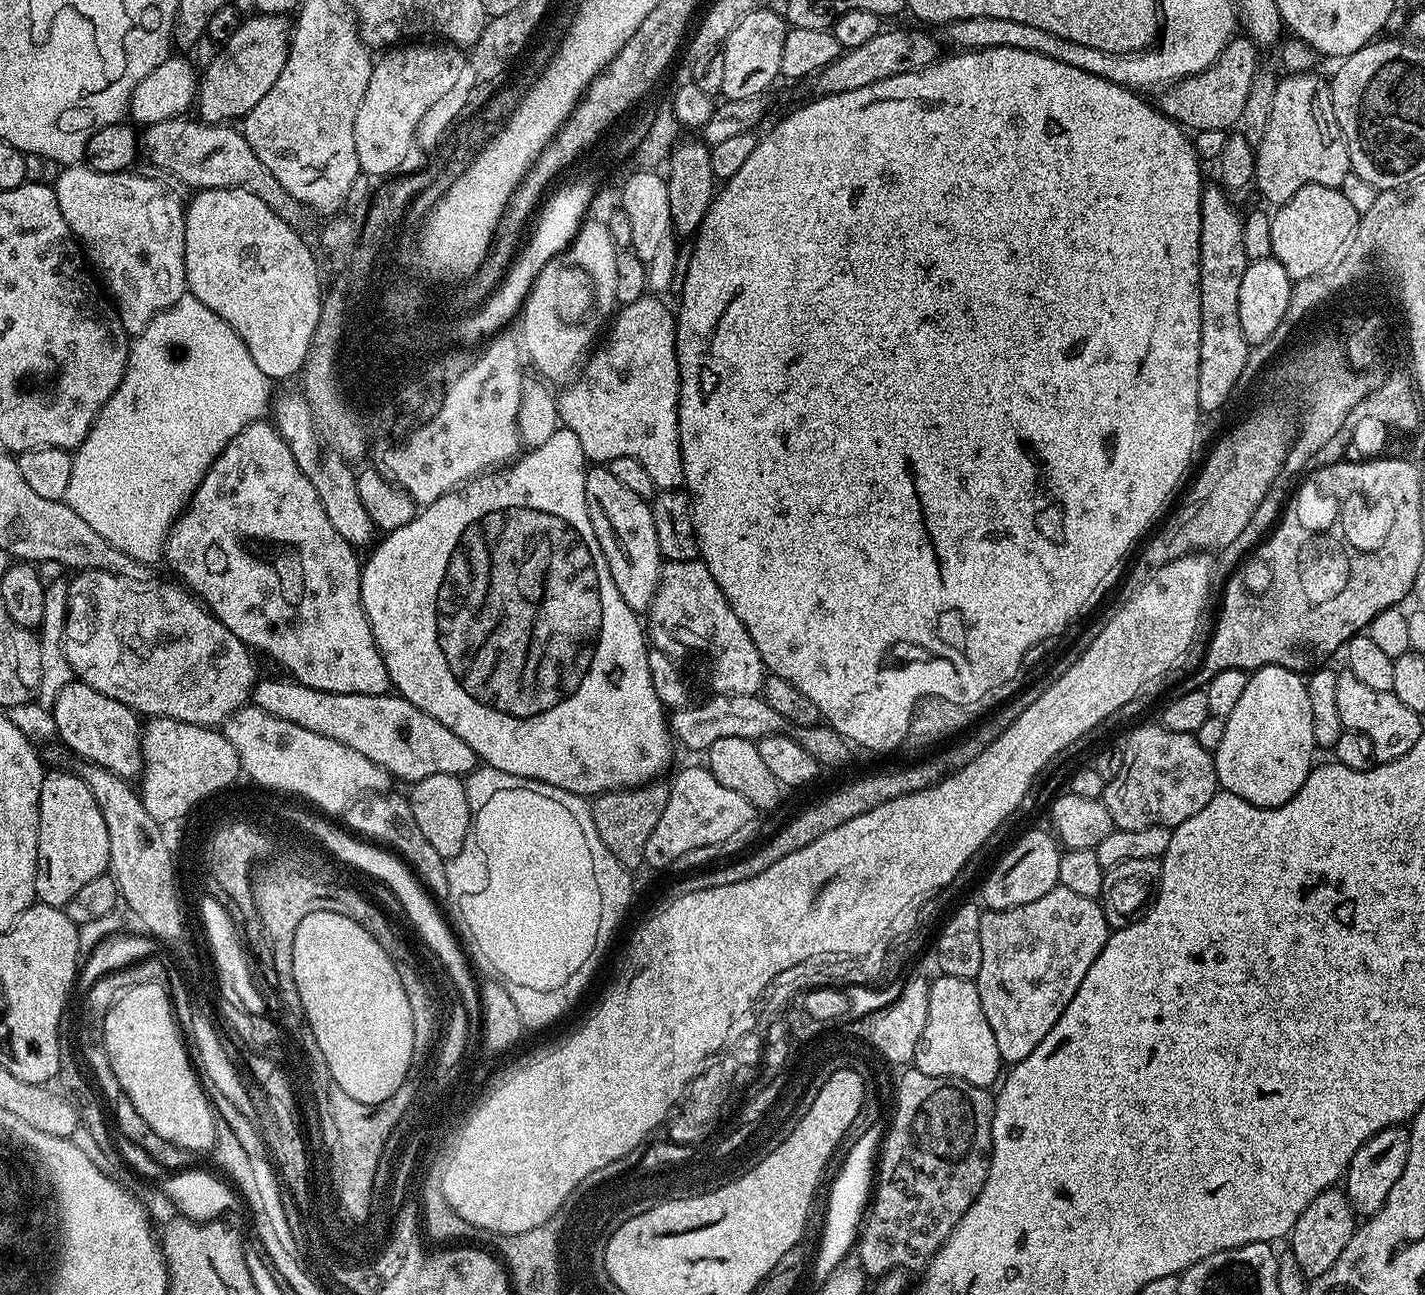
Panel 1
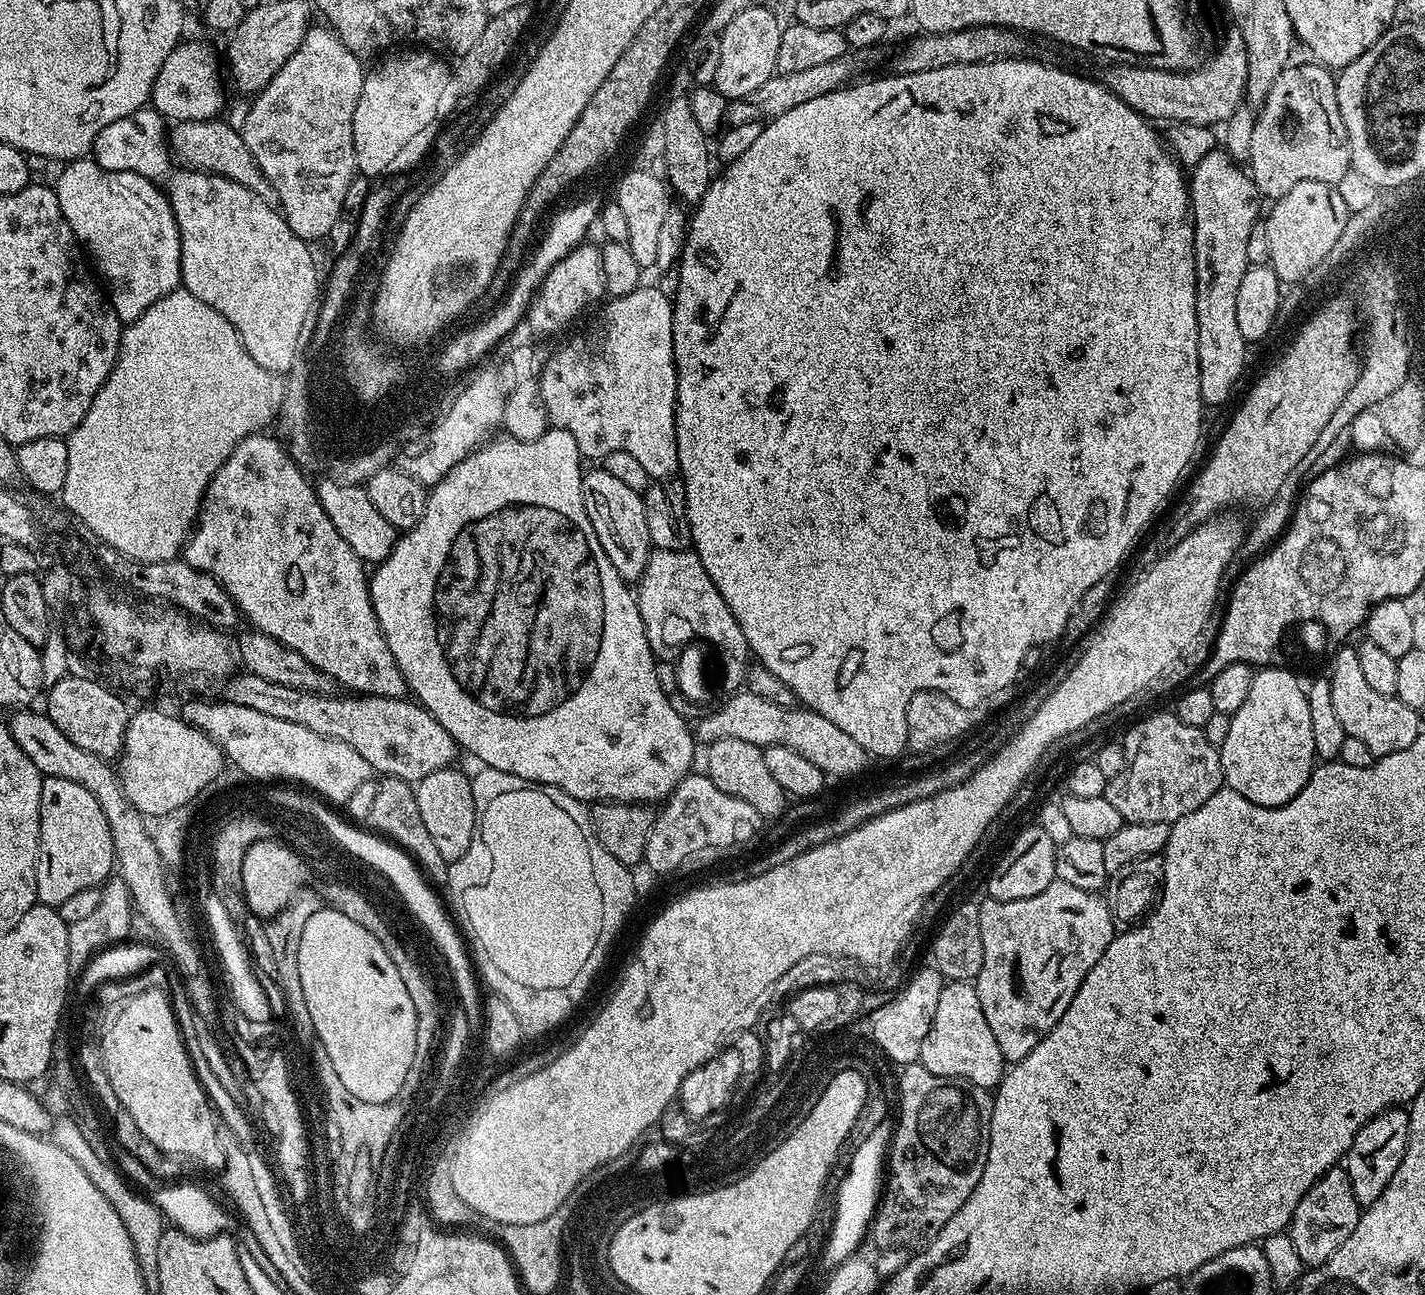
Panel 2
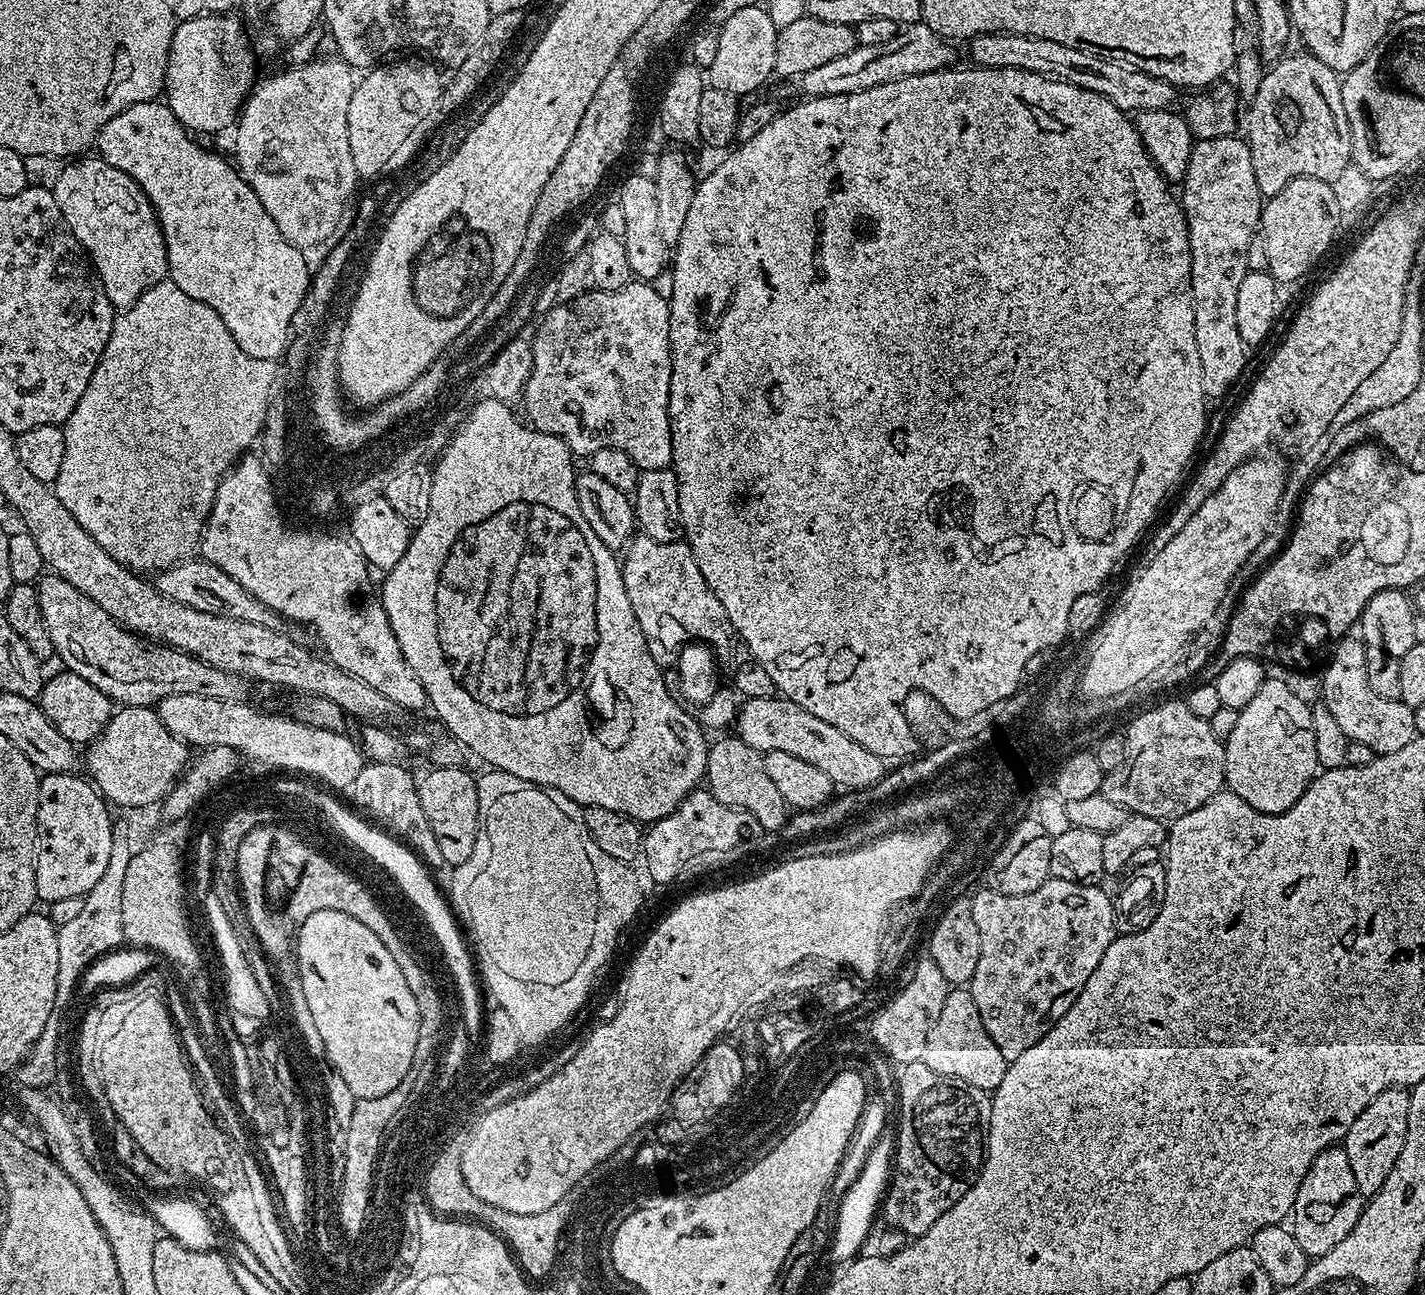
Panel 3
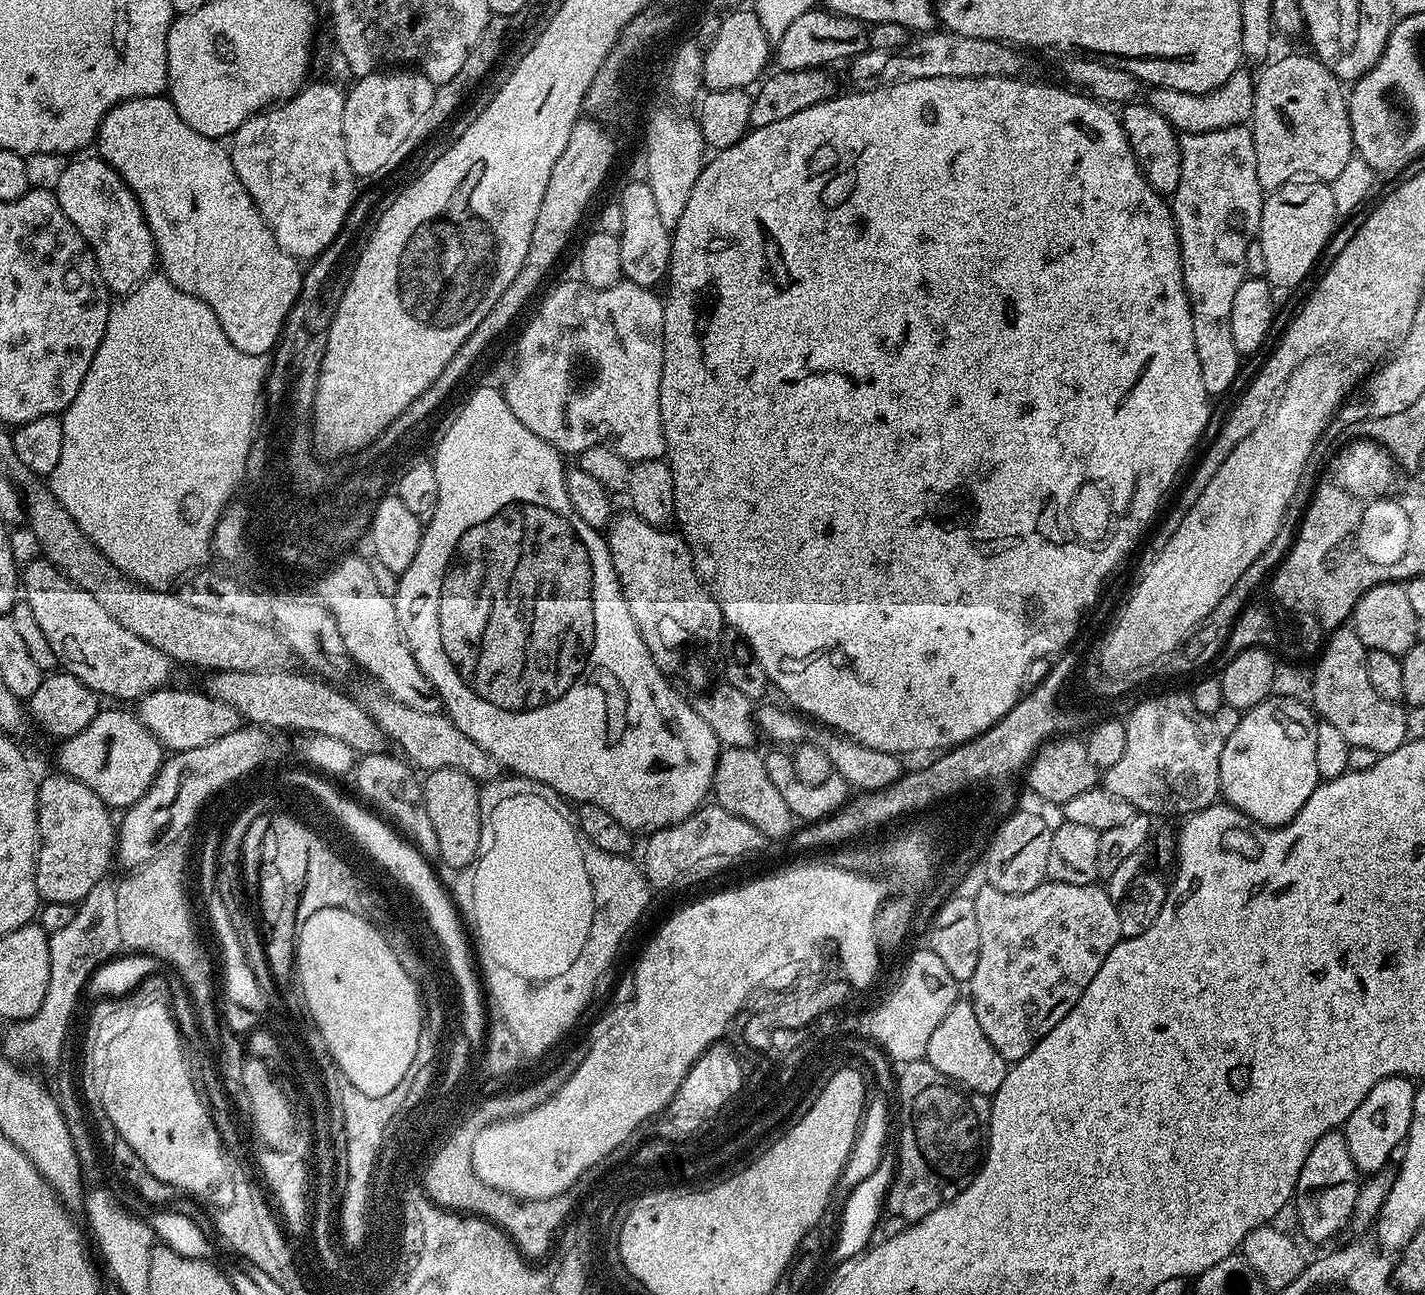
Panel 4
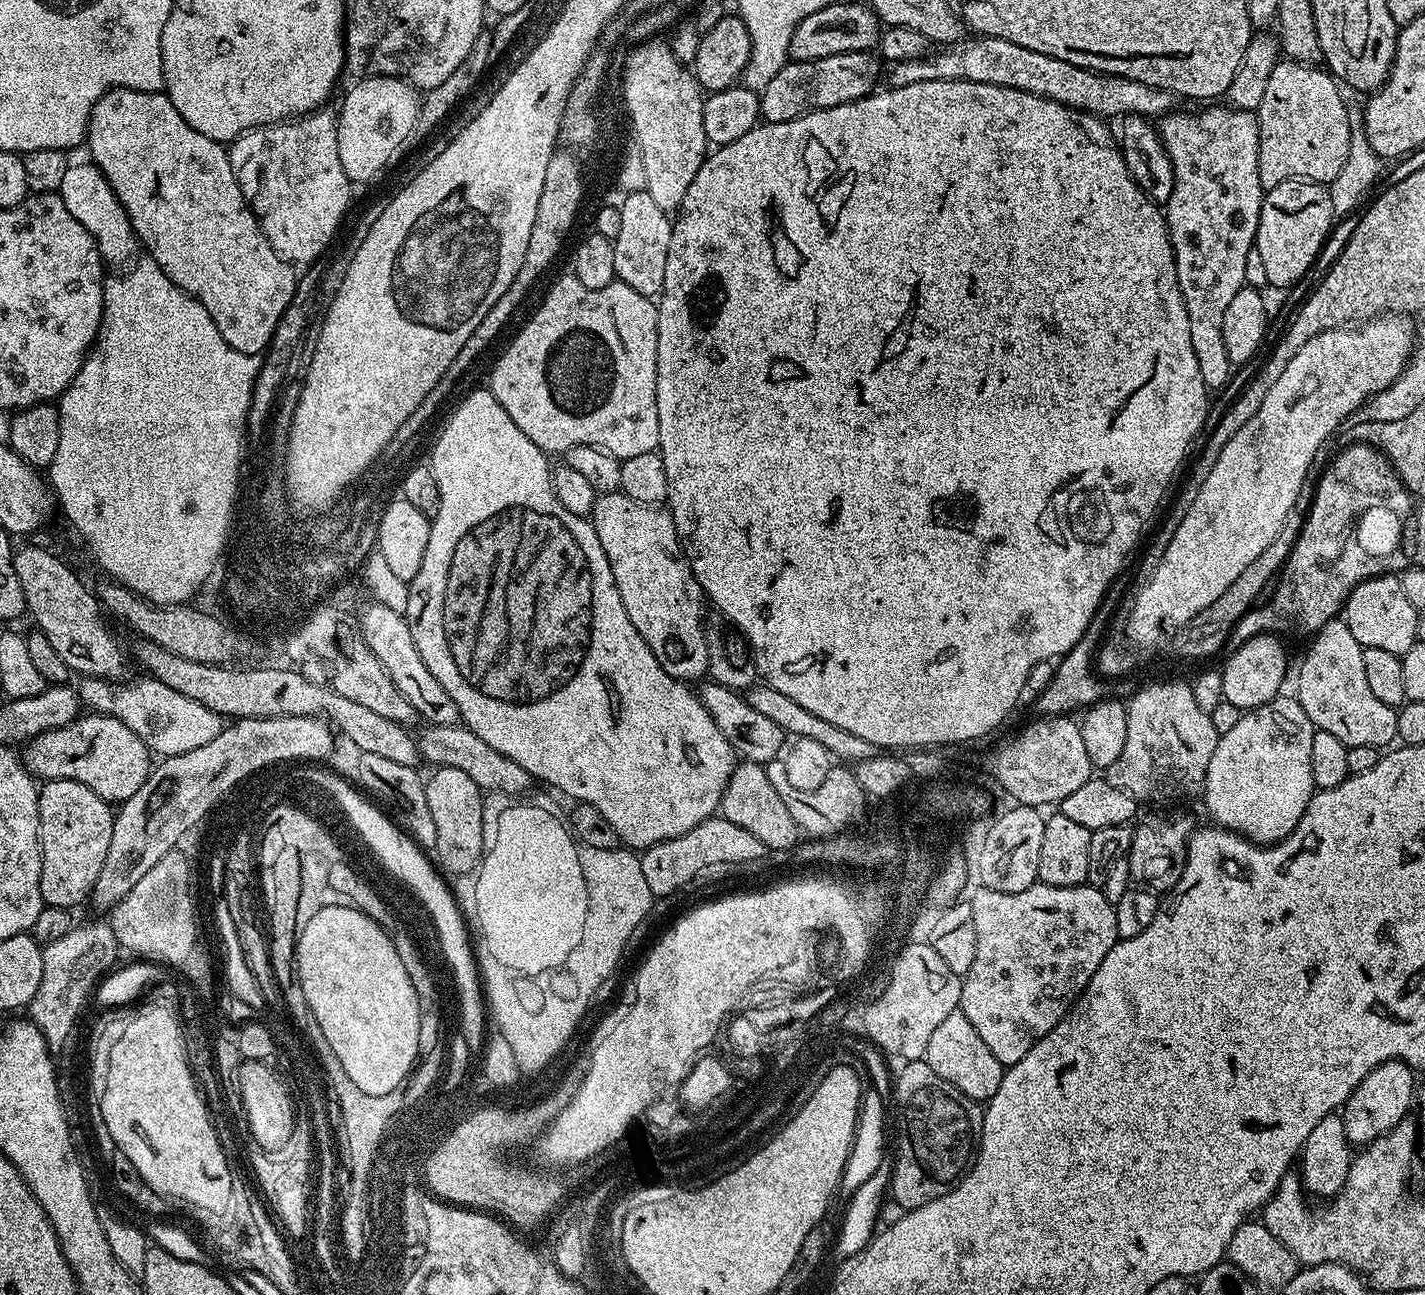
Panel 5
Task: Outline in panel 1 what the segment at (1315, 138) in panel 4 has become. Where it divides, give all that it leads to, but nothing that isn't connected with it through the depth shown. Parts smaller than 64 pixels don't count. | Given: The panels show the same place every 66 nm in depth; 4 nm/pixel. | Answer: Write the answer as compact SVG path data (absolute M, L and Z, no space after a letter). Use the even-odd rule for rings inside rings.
M1305 70L1299 74L1288 74L1281 79L1274 90L1274 106L1270 110L1270 123L1266 126L1266 134L1262 134L1262 142L1255 145L1256 173L1254 188L1257 188L1272 206L1286 203L1302 186L1317 184L1339 188L1340 183L1350 174L1348 147L1344 141L1342 130L1338 126L1338 118L1334 118L1334 102L1332 101L1332 85L1320 76L1311 76Z

